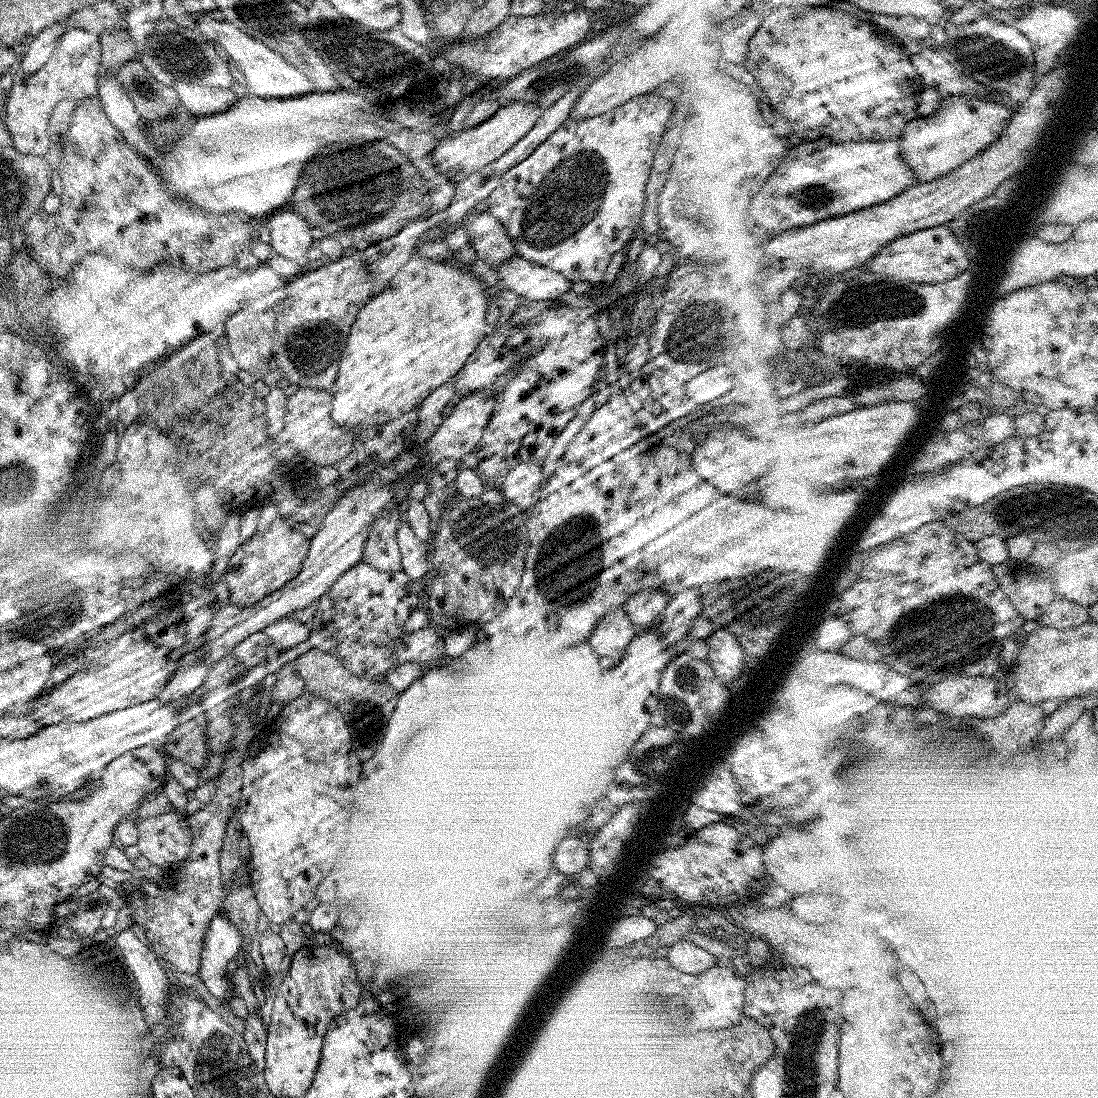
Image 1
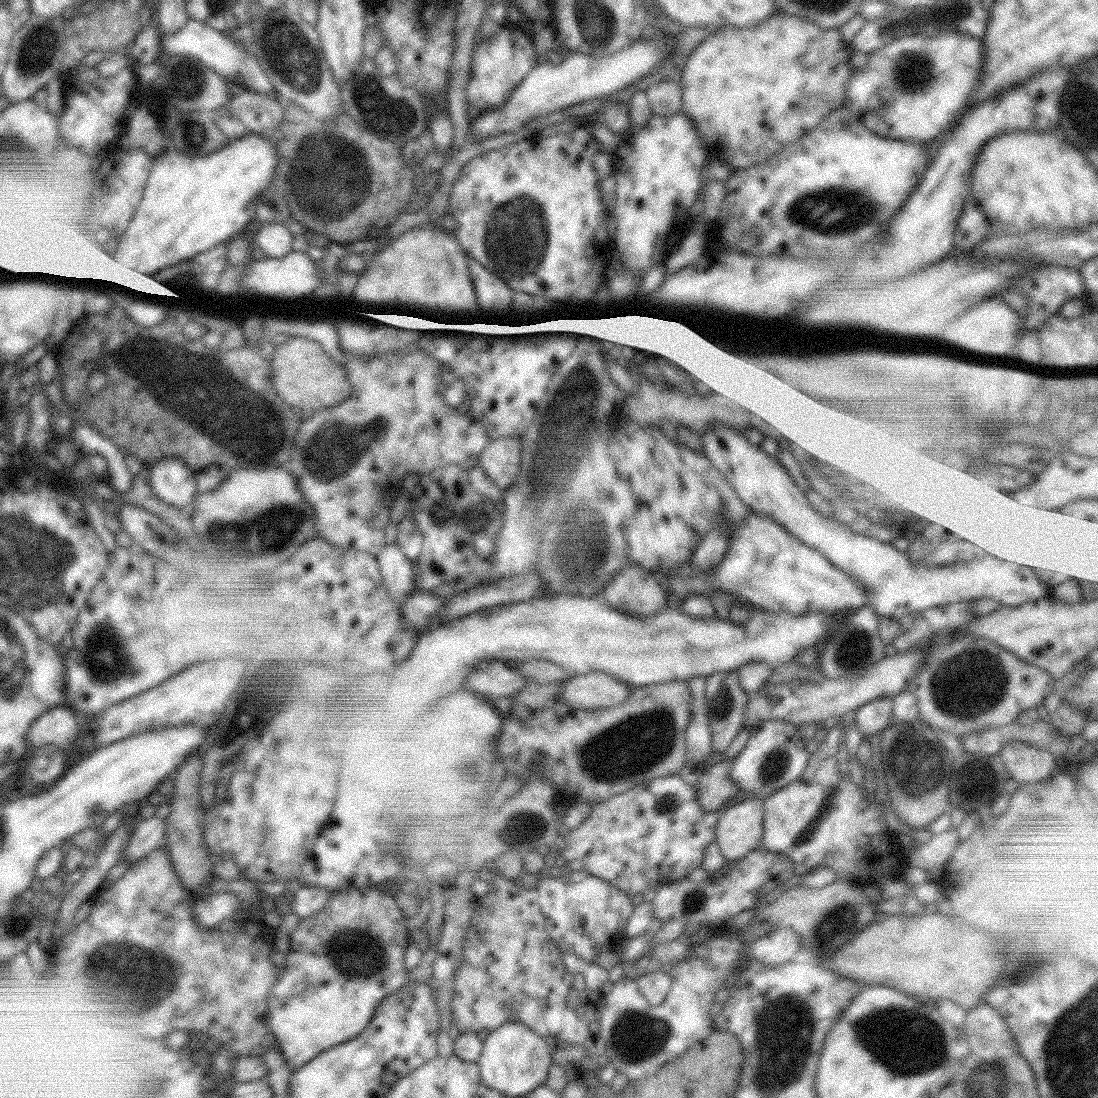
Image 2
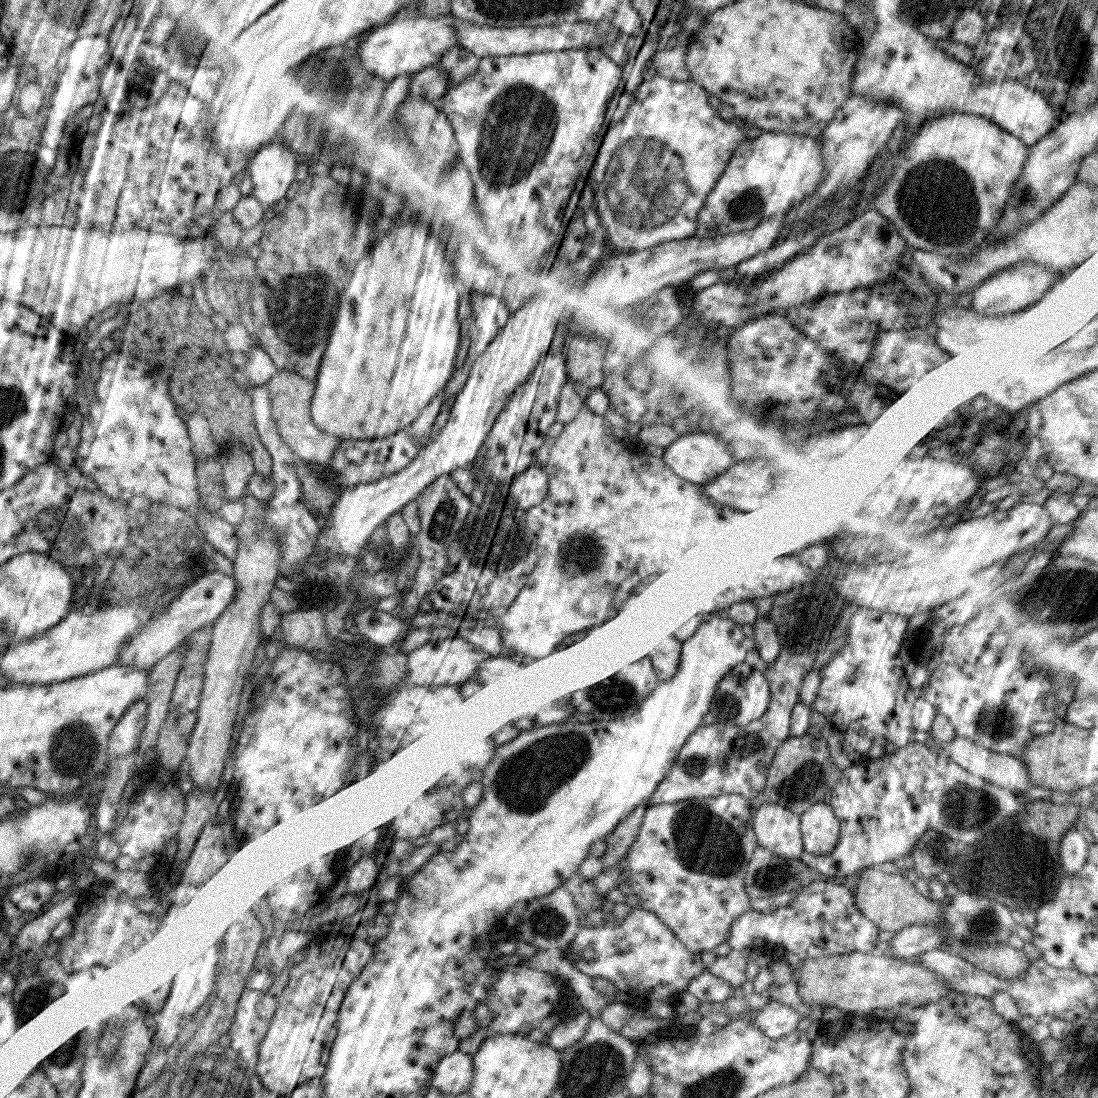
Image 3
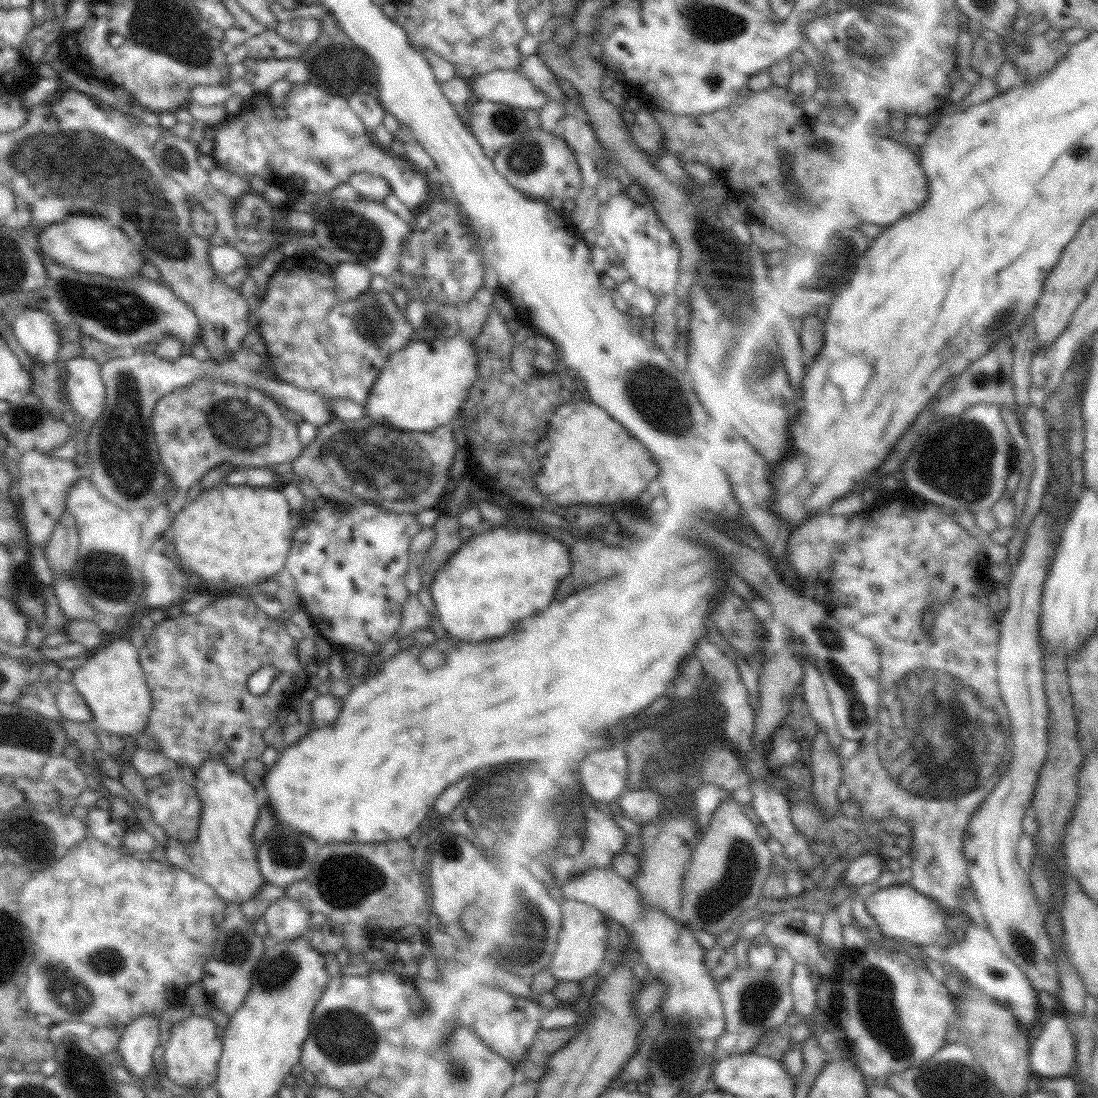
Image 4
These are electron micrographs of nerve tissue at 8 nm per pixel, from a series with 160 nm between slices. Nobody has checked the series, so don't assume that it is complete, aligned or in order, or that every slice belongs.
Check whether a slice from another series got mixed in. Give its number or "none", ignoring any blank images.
4

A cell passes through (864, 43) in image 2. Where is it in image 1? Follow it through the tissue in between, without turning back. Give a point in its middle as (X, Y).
(995, 55)

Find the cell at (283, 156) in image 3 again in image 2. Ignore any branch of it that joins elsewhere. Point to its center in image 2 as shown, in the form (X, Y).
(275, 239)

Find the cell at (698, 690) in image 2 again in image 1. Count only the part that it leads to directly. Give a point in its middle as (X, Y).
(682, 611)

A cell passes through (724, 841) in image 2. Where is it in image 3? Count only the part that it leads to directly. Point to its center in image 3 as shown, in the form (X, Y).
(778, 830)

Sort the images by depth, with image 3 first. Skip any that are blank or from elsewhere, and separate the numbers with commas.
3, 1, 2

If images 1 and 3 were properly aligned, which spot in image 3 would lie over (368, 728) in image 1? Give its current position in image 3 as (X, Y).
(367, 686)

